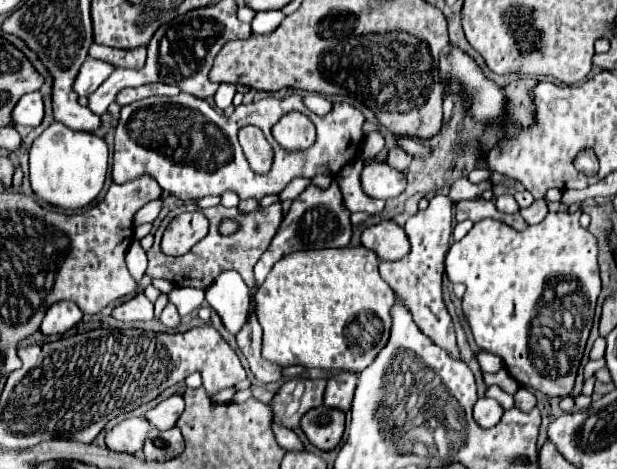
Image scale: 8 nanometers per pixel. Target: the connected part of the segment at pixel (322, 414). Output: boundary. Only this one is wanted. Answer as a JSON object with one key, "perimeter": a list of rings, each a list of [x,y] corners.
{"perimeter":[[[320,405],[310,409],[300,419],[300,429],[308,441],[320,451],[334,449],[344,433],[344,411]]]}

